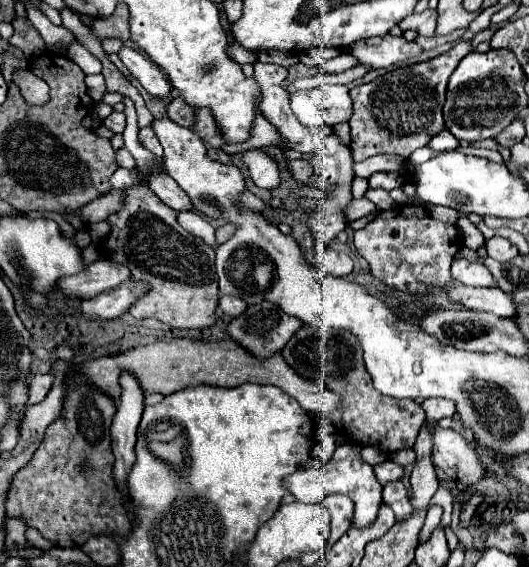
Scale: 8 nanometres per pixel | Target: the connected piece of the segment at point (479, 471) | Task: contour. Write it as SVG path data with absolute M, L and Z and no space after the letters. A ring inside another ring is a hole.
M438 424L434 426L432 462L436 468L444 470L450 480L466 486L474 486L486 476L486 470L478 462L478 454L472 448L470 438Z

